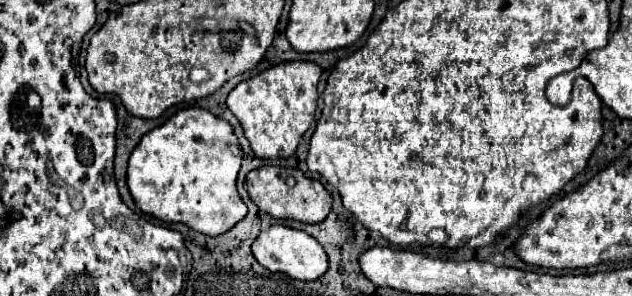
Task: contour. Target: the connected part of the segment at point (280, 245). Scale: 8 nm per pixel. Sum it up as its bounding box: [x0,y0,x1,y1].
[253,224,327,280]

